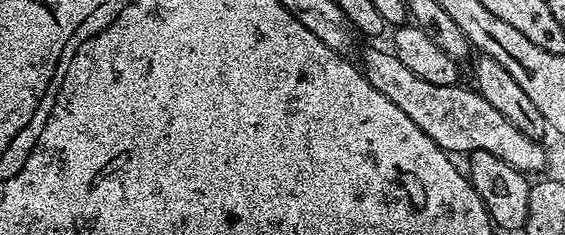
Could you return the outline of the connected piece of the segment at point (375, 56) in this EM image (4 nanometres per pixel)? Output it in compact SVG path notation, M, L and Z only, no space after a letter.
M389 48L364 50L360 68L380 95L396 103L396 107L400 107L400 111L404 111L404 115L408 115L408 119L412 119L412 123L416 123L416 127L420 127L420 131L424 131L424 135L446 153L469 155L472 151L492 151L496 159L504 159L504 163L524 174L541 174L545 170L548 156L545 144L532 140L527 133L520 131L520 127L508 123L508 119L504 119L488 99L481 97L477 89L465 89L462 83L428 83L428 79L420 79L420 75L408 71L408 67L404 67Z

